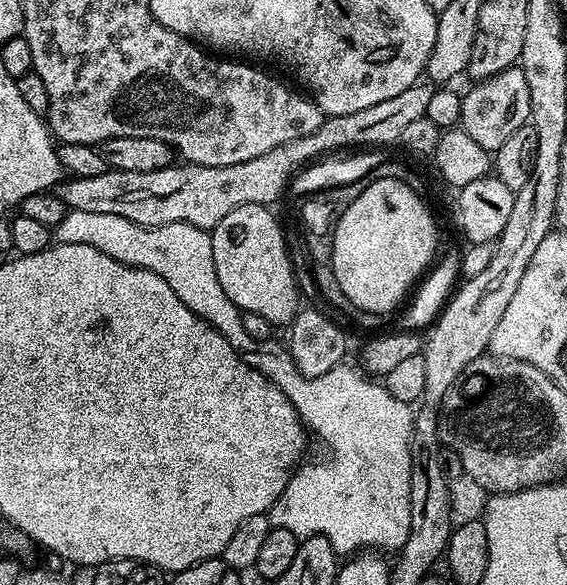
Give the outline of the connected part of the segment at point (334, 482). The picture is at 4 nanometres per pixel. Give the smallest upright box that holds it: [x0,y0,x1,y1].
[52,209,415,555]

